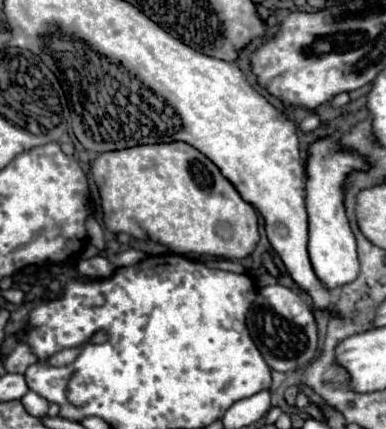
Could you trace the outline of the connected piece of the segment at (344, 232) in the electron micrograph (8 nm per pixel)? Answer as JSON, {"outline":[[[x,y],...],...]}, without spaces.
{"outline":[[[326,137],[310,145],[310,157],[306,169],[308,169],[308,181],[306,181],[308,255],[316,277],[326,285],[326,289],[334,289],[352,283],[360,271],[356,239],[352,235],[342,203],[342,185],[350,171],[368,169],[368,163],[354,151],[338,151],[332,137]]]}

